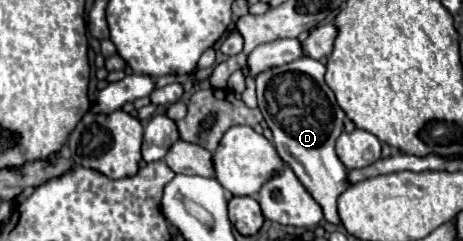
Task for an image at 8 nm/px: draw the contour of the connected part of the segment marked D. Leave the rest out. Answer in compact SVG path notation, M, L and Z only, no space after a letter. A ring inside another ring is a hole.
M298 58L290 64L268 68L256 76L258 108L274 134L274 146L280 158L294 170L304 188L322 206L324 218L340 224L336 212L338 196L348 188L346 166L334 152L336 138L344 132L346 114L338 106L334 92L324 82L326 66L314 58Z

